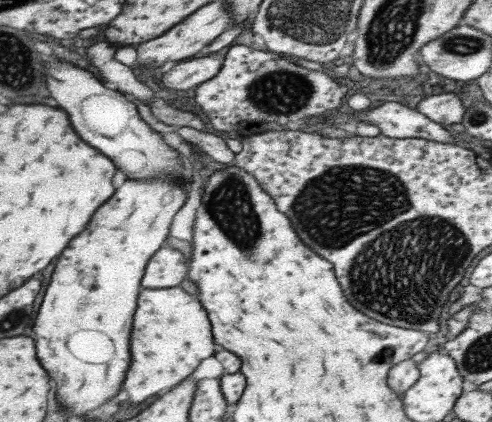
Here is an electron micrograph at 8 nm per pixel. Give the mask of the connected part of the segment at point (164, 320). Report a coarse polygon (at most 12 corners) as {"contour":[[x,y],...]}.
{"contour":[[181,288],[139,292],[121,388],[143,404],[215,356]]}

